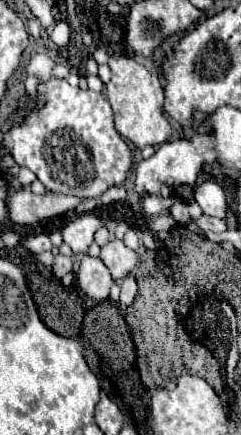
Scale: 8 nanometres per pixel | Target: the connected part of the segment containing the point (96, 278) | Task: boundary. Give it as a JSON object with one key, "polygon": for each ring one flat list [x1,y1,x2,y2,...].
{"polygon":[[82,255,76,279,78,279,78,287,88,297,98,299,98,301,106,301,108,299,112,277,108,273,108,267,100,261,100,257]]}

